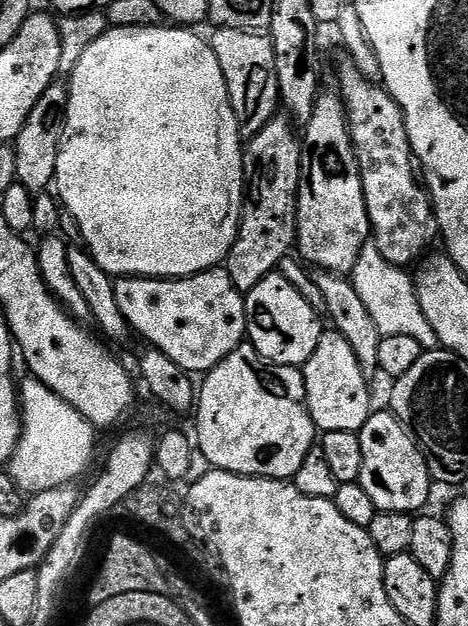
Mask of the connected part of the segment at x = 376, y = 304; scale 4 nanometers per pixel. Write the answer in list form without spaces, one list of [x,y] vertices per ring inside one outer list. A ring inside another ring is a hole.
[[[372,241],[366,242],[363,251],[360,252],[351,280],[382,336],[410,335],[427,351],[438,346],[436,333],[429,325],[418,301],[414,280],[400,266],[387,263]]]

